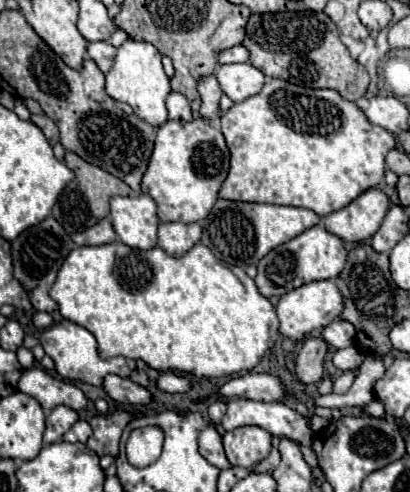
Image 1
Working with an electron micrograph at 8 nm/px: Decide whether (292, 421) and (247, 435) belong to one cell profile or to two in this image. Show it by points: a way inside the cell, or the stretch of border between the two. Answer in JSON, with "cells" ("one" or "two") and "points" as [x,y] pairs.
{"cells":"two","points":[[226,432],[231,432],[242,426],[259,426],[273,435]]}

